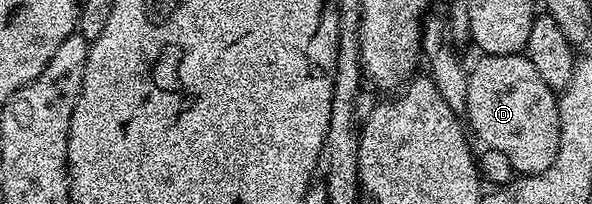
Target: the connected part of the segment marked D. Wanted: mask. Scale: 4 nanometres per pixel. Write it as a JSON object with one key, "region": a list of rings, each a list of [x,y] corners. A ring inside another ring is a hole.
{"region":[[[523,52],[510,55],[481,56],[476,66],[468,69],[466,107],[463,116],[469,130],[484,149],[502,151],[510,159],[510,167],[520,175],[546,171],[558,155],[560,142],[560,102],[557,90],[546,87],[542,75]]]}

